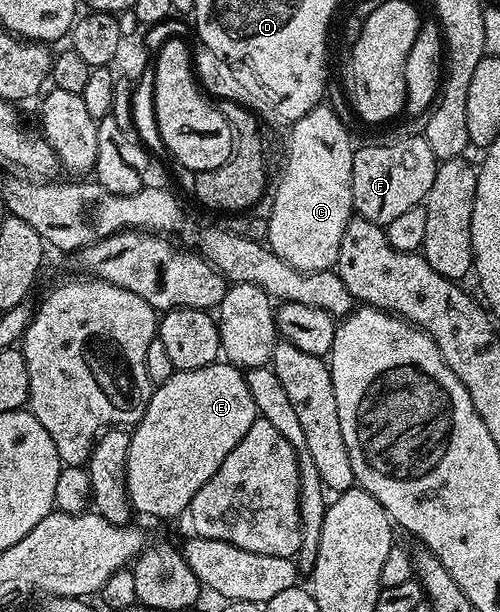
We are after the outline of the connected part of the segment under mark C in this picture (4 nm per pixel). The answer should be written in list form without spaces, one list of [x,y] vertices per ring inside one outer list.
[[[328,103],[315,105],[302,119],[293,121],[290,132],[288,162],[272,197],[272,210],[266,213],[266,245],[286,264],[303,273],[331,270],[338,259],[342,231],[346,231],[346,223],[354,216],[352,137]]]

